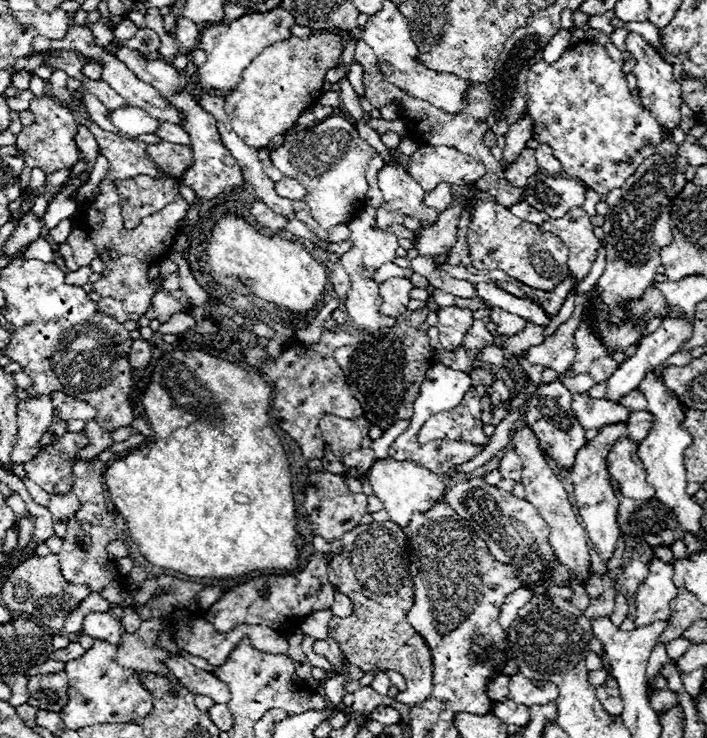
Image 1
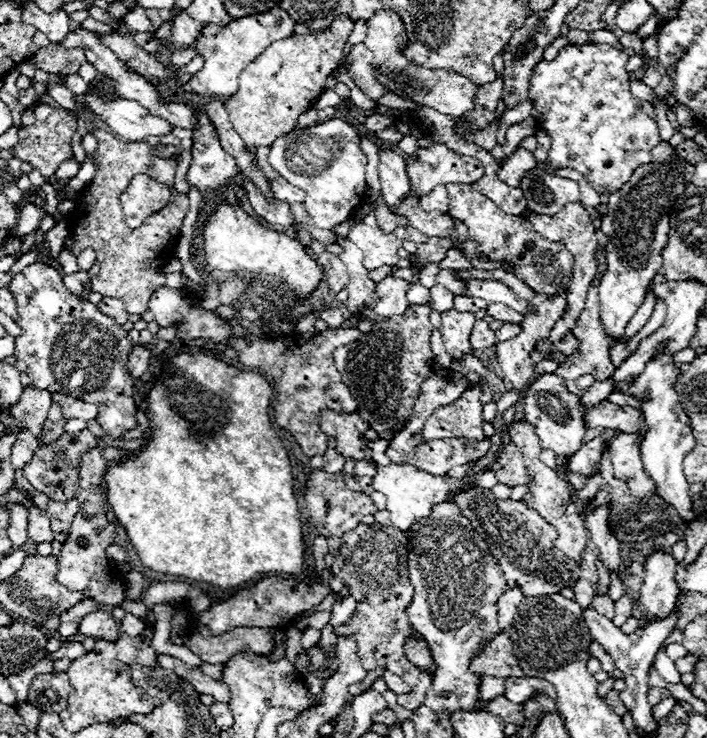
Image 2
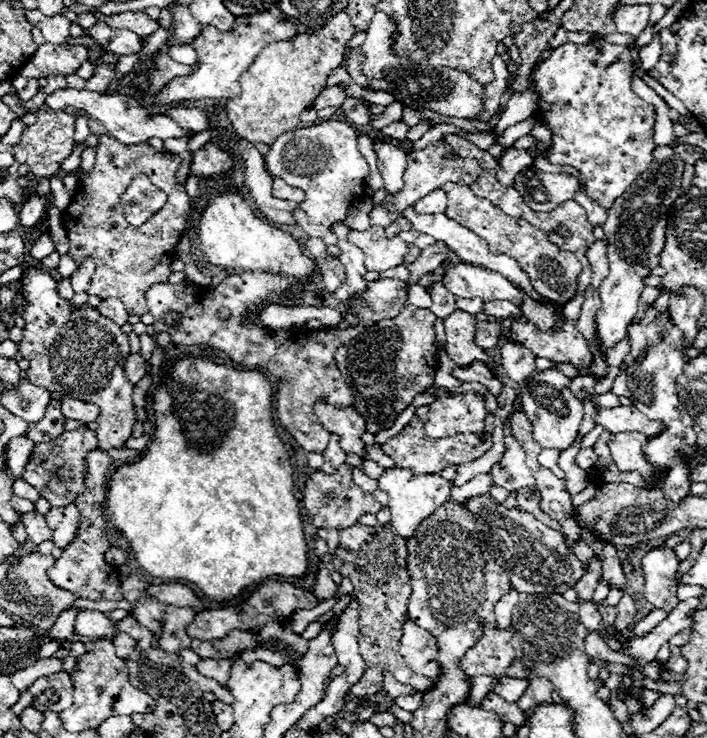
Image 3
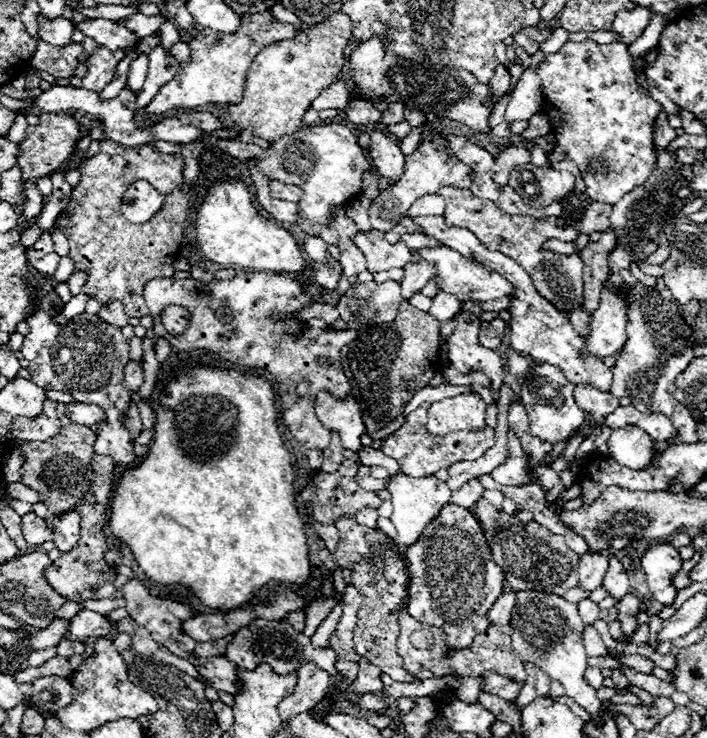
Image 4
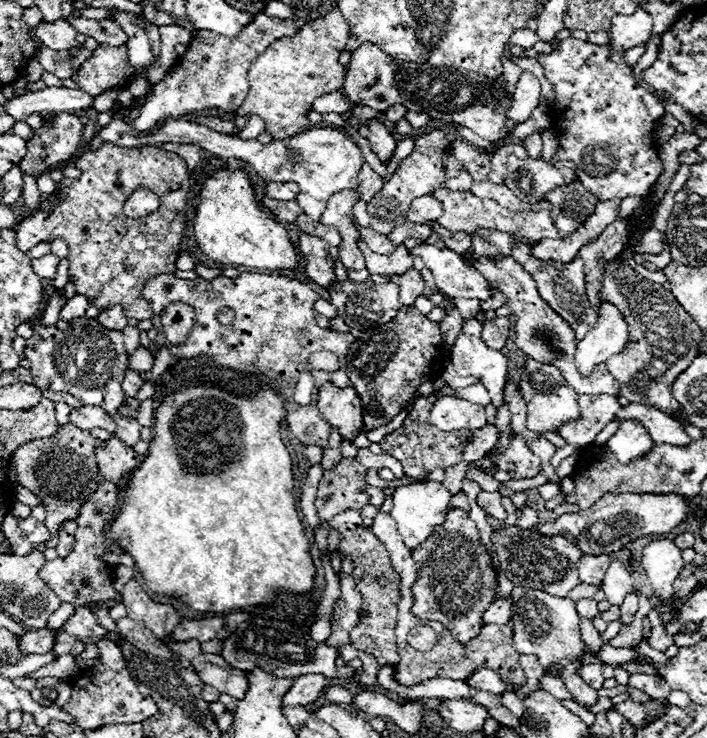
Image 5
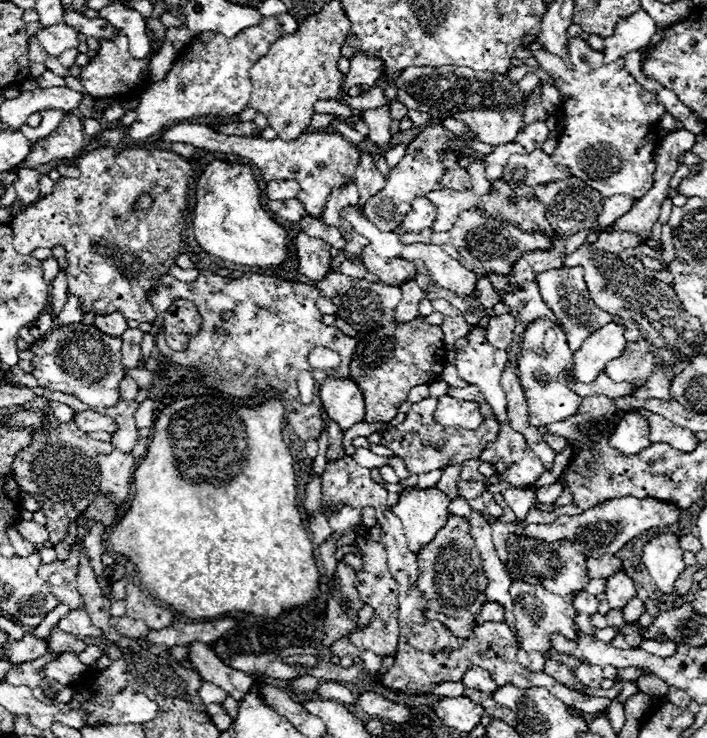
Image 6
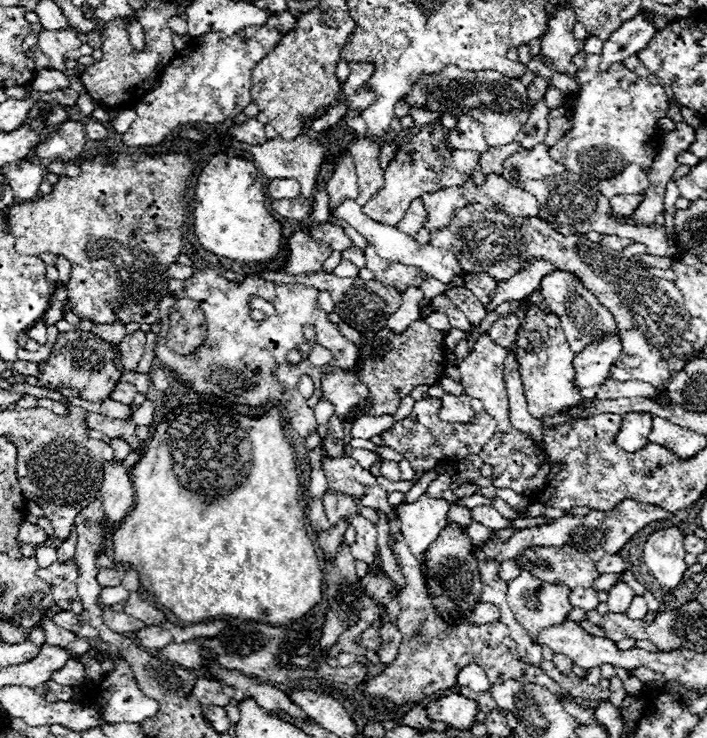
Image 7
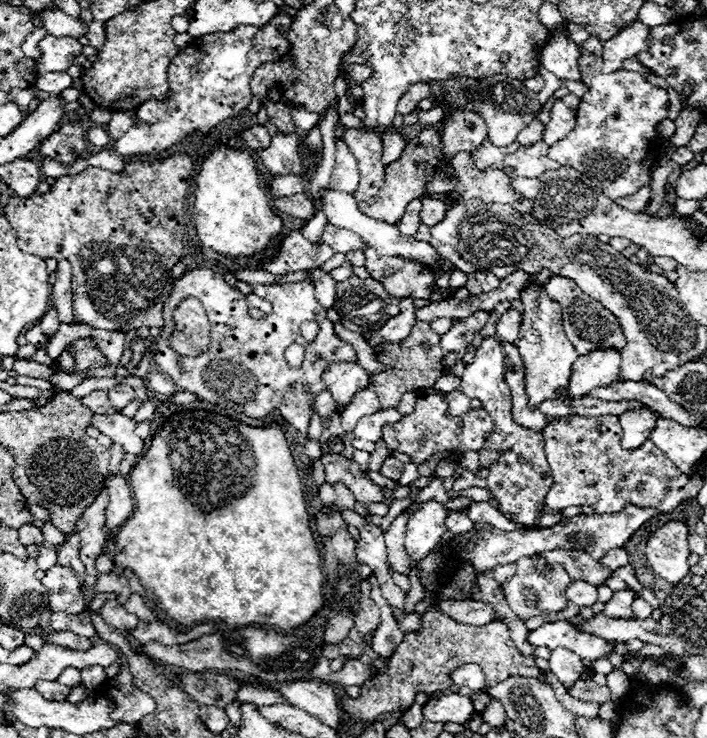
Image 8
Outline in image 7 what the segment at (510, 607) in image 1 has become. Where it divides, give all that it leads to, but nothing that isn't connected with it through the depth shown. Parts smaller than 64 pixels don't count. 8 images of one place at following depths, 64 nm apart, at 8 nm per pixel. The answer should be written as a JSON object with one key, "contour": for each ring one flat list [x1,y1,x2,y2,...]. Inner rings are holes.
{"contour":[[478,602,474,608,474,614,468,618,470,624,486,624,500,620,500,608,488,602]]}

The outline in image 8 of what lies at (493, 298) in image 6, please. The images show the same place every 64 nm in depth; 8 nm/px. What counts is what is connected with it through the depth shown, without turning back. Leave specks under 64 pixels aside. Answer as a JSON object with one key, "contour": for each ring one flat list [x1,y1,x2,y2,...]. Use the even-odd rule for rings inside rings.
{"contour":[[472,272,472,274,468,274,468,280,464,286,466,286,466,290,470,290,470,294,480,296,484,292,498,288,498,284,500,284,500,280,490,272]]}

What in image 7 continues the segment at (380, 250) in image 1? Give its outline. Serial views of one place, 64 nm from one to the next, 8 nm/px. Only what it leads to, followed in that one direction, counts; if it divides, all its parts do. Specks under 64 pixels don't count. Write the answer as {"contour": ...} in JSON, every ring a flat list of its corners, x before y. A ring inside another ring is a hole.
{"contour":[[372,246,364,250,364,258,366,258,366,268,374,274,374,278,384,286,396,288,398,292,404,292,408,286,420,286,420,282,426,278,426,274,416,266,406,266,402,262,384,260,376,256]]}

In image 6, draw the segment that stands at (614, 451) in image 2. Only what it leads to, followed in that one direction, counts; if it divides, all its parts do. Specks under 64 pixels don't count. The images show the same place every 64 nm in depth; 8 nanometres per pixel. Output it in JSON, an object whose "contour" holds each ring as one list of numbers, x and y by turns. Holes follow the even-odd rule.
{"contour":[[628,412,622,416,618,428,614,430,608,442,612,448,622,452,624,456,634,456,644,448,652,446,652,442,648,440,648,434,650,434,650,428,646,420,642,420,642,416,638,414]]}

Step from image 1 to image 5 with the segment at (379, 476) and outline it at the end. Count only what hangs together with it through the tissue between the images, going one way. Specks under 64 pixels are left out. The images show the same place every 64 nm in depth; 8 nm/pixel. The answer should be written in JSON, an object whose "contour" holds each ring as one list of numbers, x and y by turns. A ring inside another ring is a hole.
{"contour":[[412,482,412,484,402,484,402,486,396,486,394,488,394,494,392,494,392,502,394,502,394,508,392,508,392,518,396,520,398,524,398,532,406,544,406,548,416,548,418,544,422,544,428,534,432,532,432,528,436,524,442,524,444,516,446,516,446,510,448,510,448,504,450,504,450,492,444,488,442,482]]}

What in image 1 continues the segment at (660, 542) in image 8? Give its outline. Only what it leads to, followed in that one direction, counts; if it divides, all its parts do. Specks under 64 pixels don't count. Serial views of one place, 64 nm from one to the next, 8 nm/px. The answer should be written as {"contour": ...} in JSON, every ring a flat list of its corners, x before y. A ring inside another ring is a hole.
{"contour":[[662,560,650,562,650,572,646,580,638,586,634,596,636,600,636,618,634,626,650,626,656,620,668,620,670,602,678,596,678,588,672,582,674,566]]}

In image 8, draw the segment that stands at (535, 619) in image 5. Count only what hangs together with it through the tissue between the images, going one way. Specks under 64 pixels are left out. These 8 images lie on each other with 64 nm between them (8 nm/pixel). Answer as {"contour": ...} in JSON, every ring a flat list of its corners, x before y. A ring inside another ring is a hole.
{"contour":[[522,558,520,562,516,562,518,570,516,576,512,576,510,580,506,580,502,584,504,594,506,594,506,602,512,608,512,612,520,618,520,620,530,620,532,616,538,614,556,614,560,610,564,610,568,606,568,598,566,598,566,590,570,586,570,578,566,574,564,568,558,568,558,564,554,566,554,572,548,576,540,574,540,568,544,566,542,560,534,560,534,558]]}

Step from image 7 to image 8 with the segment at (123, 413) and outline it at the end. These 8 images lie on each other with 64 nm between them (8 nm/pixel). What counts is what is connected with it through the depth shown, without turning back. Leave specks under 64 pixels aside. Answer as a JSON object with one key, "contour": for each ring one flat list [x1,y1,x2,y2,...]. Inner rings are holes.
{"contour":[[104,390,93,391,92,394,82,398,82,404,90,408,94,413,115,414,119,411,113,409,108,402,107,392]]}

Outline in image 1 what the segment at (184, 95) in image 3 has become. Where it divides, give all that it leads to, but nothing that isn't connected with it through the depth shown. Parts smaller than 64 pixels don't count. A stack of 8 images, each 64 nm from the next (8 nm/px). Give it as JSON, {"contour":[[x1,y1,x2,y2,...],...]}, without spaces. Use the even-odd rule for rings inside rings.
{"contour":[[274,8,270,12,254,12,232,20,230,24,212,24,204,28,198,40,198,48,208,54,208,60,200,66,200,84,204,88,218,88,218,90,234,90,240,82,244,68,270,44,288,40,290,28,296,24,294,16,284,8]]}

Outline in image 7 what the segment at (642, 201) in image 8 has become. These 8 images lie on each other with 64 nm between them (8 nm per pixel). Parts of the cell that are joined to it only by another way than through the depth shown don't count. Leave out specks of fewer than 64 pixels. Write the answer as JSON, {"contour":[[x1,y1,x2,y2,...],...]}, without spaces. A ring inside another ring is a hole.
{"contour":[[644,194,642,196,612,196,610,198,610,210,612,210,612,216,614,218,622,218,622,216,628,216,634,212,634,208,642,202]]}

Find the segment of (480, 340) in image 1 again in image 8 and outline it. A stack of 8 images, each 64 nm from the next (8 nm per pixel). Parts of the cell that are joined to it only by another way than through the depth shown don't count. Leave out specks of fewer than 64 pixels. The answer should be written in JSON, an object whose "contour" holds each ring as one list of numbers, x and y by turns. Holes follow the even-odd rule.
{"contour":[[510,308,506,314,500,316,500,322,496,324,496,338,500,342,516,344,520,324,522,324,522,314,516,308]]}

